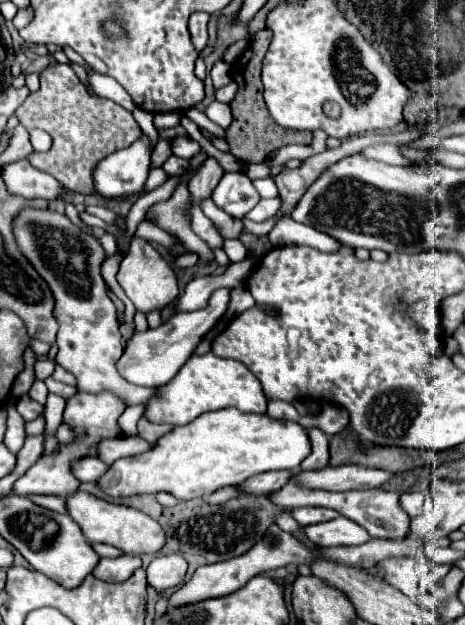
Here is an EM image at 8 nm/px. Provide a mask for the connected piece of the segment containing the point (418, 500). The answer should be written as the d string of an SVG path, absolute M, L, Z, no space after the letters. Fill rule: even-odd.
M409 492L409 494L401 496L401 506L411 518L419 516L423 512L423 504L425 504L423 492Z

